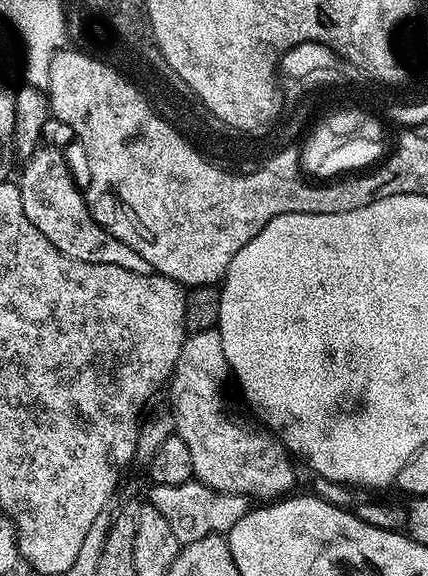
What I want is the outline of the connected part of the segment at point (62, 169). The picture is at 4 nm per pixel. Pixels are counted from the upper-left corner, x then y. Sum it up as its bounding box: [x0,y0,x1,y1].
[17,143,152,274]

